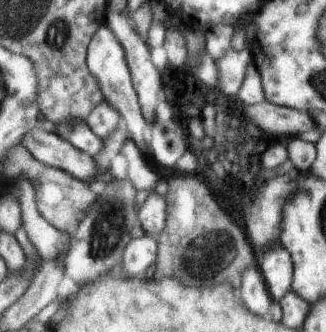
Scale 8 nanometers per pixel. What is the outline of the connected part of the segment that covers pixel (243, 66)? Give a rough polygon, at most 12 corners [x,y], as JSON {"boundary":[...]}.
{"boundary":[[229,47],[216,61],[217,89],[238,95],[254,61],[251,50]]}

